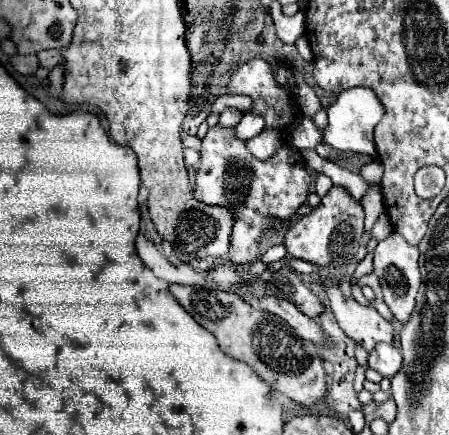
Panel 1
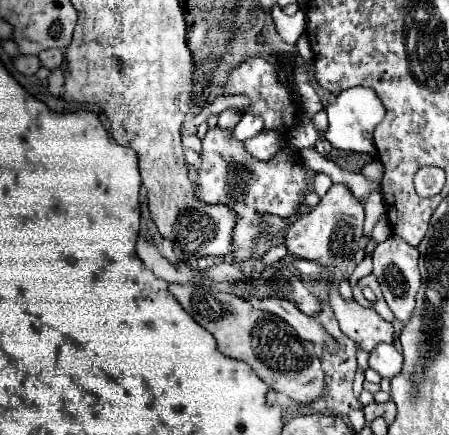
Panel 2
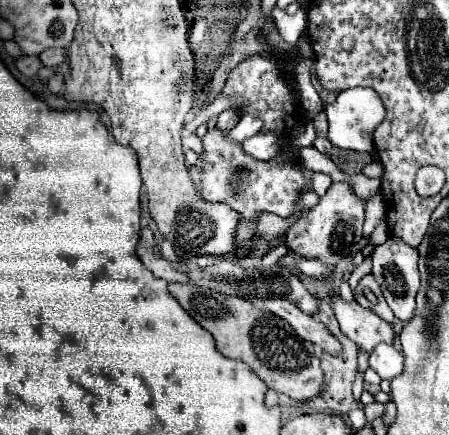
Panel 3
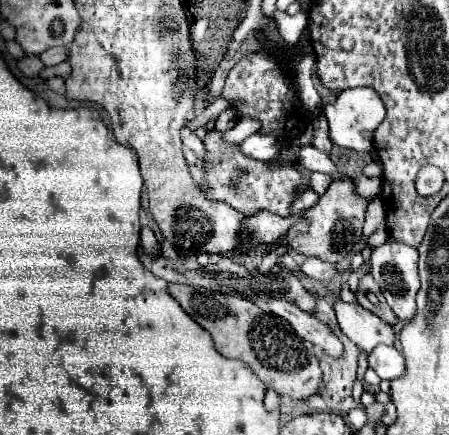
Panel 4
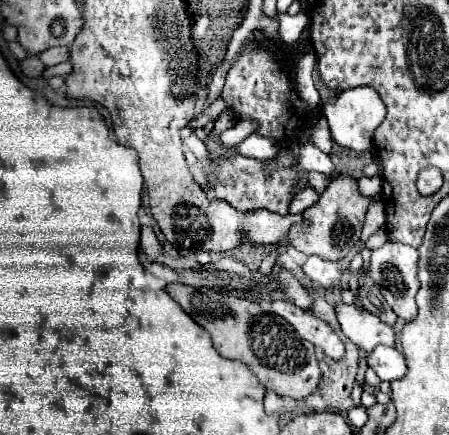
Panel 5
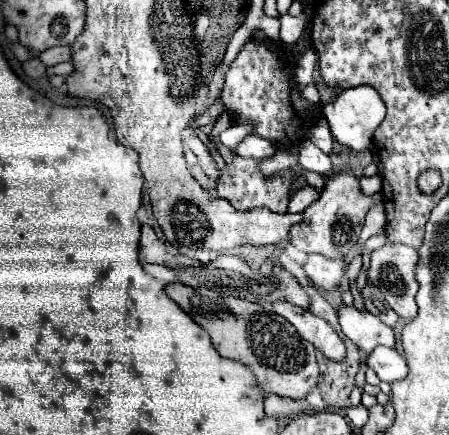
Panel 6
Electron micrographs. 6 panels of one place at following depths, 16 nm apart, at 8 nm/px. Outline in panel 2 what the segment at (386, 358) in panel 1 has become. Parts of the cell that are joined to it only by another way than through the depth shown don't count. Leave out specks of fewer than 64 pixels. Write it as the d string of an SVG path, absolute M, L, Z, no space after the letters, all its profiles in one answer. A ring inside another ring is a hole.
M378 344L370 352L368 366L382 378L394 378L402 368L402 354L392 344Z

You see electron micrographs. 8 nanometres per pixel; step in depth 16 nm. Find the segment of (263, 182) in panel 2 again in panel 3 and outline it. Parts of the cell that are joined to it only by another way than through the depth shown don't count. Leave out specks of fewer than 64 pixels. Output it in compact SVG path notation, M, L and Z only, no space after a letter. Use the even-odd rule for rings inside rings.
M210 128L206 132L202 146L204 146L204 156L202 156L202 176L200 176L198 192L206 202L228 204L232 210L236 210L242 216L234 232L232 256L238 260L252 256L252 252L256 250L254 240L258 238L252 220L256 220L262 212L278 214L282 218L292 216L298 200L308 190L306 172L300 168L298 158L292 160L284 152L280 152L276 158L268 162L256 160L242 150L240 142L226 140L226 132L218 128Z

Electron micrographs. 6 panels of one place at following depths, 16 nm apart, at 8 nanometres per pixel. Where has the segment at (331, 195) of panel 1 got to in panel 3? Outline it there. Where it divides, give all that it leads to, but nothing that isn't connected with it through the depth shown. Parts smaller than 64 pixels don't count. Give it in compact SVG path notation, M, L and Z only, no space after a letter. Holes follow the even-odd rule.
M336 182L328 188L328 192L320 198L320 202L302 214L304 220L296 220L286 232L286 246L290 252L320 260L322 264L344 268L350 264L350 256L362 240L362 224L364 224L364 200L356 198L352 188L344 182Z

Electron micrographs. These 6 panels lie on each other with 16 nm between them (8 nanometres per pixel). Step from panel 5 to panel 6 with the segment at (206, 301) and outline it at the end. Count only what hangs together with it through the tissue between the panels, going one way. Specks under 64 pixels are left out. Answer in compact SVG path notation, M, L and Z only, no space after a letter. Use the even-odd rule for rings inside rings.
M168 284L166 286L166 294L196 322L200 324L212 338L214 348L218 350L220 356L224 358L232 358L232 360L240 360L242 364L246 364L254 376L258 378L258 384L264 388L264 394L278 394L278 396L288 396L288 398L304 398L316 384L320 378L320 370L318 370L318 362L314 356L314 346L308 344L306 340L302 340L298 336L298 332L278 314L274 312L266 312L262 310L260 304L242 300L242 298L234 298L234 296L214 296L214 292L202 292L202 288L192 288L192 286L184 286L184 284Z

